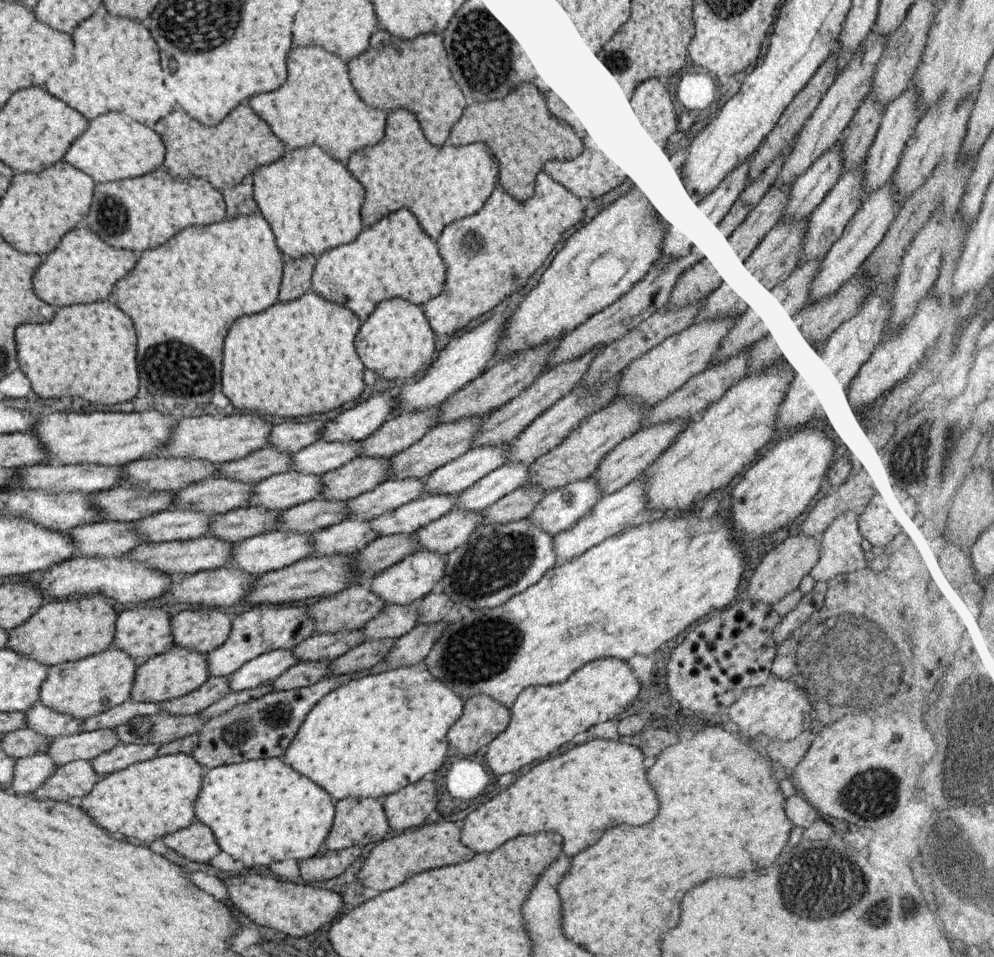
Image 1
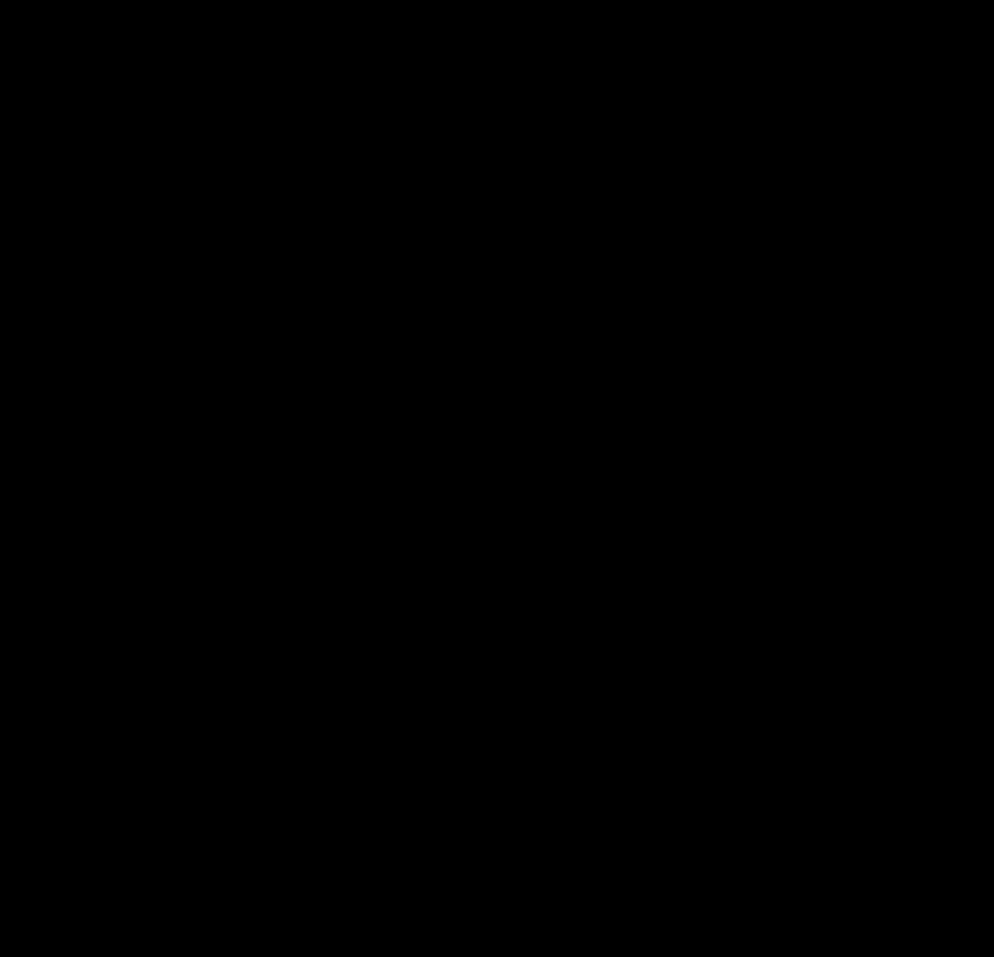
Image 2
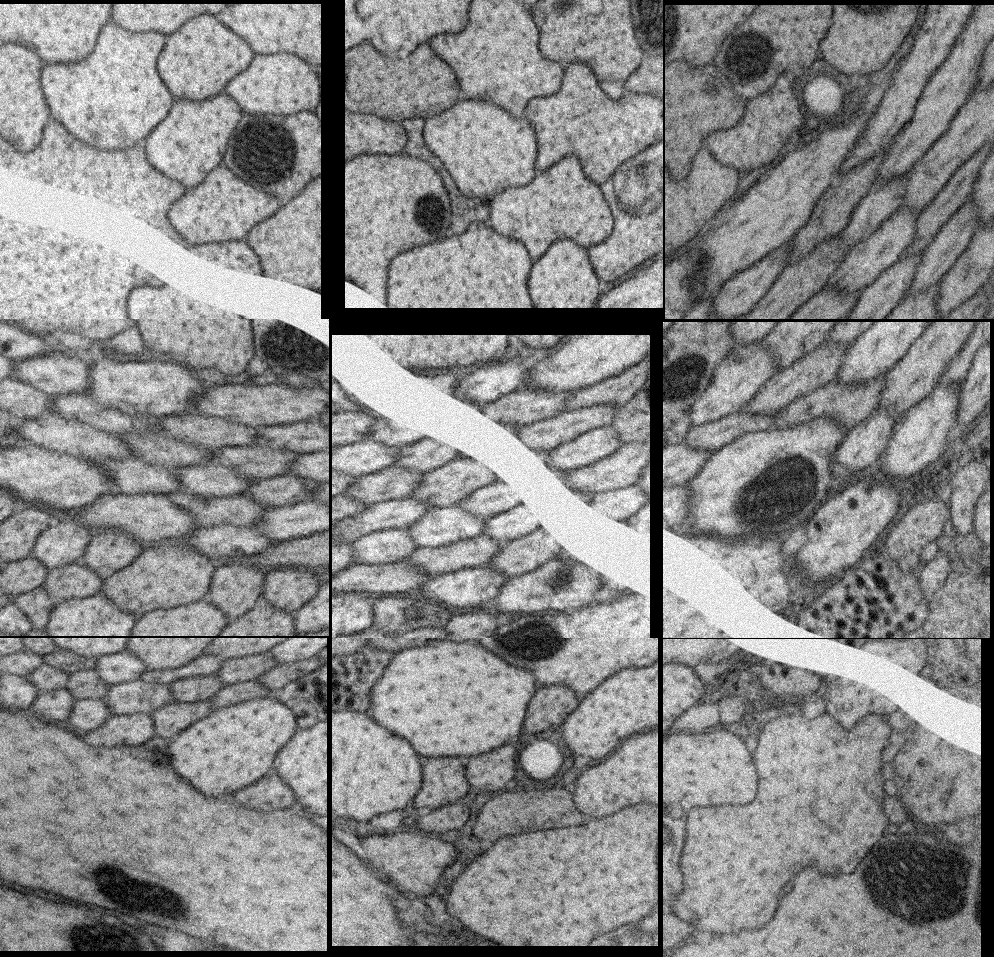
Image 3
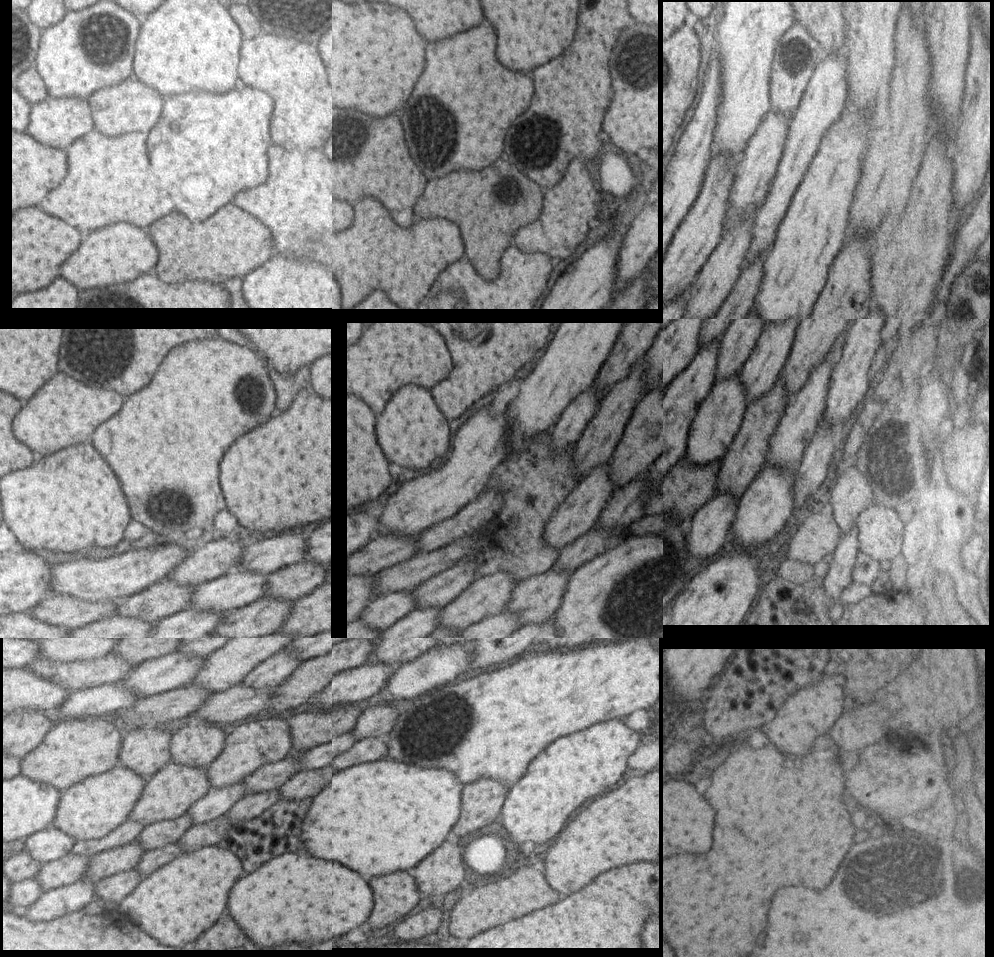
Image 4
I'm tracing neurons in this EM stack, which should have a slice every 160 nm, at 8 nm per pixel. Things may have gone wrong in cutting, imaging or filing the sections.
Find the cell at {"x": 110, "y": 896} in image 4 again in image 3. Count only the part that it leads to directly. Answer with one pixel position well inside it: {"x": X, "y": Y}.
{"x": 169, "y": 721}

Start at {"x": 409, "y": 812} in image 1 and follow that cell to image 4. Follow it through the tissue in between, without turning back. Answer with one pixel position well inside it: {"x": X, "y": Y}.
{"x": 442, "y": 870}

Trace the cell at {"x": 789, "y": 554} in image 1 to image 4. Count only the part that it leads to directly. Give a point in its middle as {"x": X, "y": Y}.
{"x": 817, "y": 536}

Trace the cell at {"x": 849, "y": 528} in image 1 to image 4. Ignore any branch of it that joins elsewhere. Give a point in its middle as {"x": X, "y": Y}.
{"x": 851, "y": 494}

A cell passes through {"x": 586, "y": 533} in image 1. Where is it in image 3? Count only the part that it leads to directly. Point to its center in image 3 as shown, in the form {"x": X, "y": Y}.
{"x": 667, "y": 506}

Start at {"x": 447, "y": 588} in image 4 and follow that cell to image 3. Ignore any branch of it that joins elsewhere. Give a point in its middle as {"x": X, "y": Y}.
{"x": 596, "y": 444}

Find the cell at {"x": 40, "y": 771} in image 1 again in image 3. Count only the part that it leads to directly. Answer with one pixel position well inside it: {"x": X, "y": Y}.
{"x": 86, "y": 715}

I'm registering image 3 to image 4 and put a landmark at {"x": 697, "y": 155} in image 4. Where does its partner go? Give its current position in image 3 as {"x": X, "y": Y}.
{"x": 906, "y": 84}

